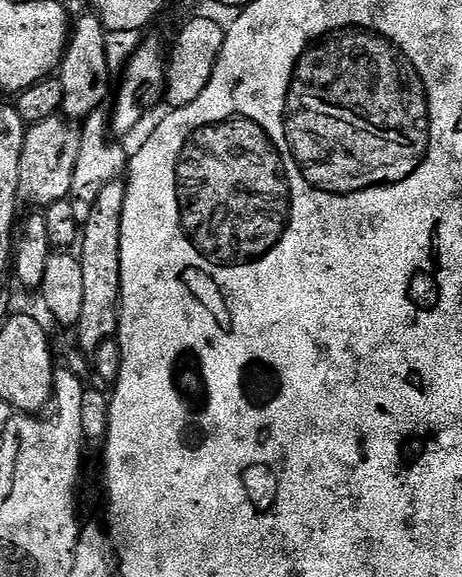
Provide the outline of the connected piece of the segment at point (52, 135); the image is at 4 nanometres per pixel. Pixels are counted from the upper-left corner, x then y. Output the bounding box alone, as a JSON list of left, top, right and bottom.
[18,116,79,208]

